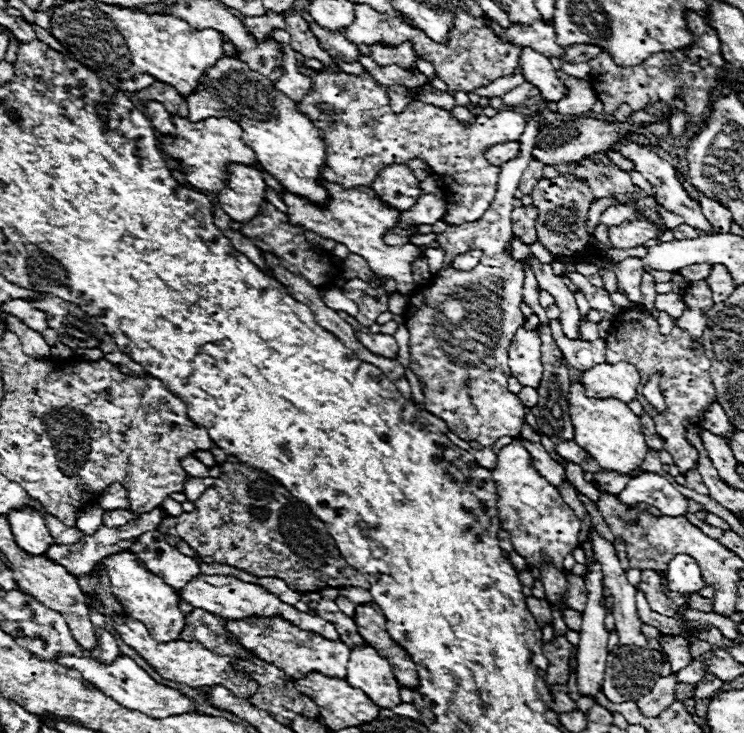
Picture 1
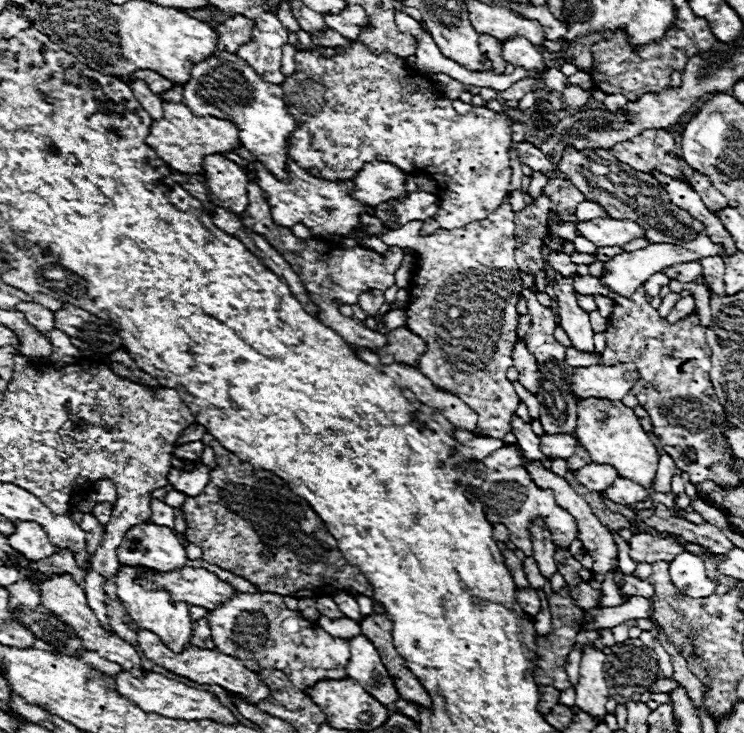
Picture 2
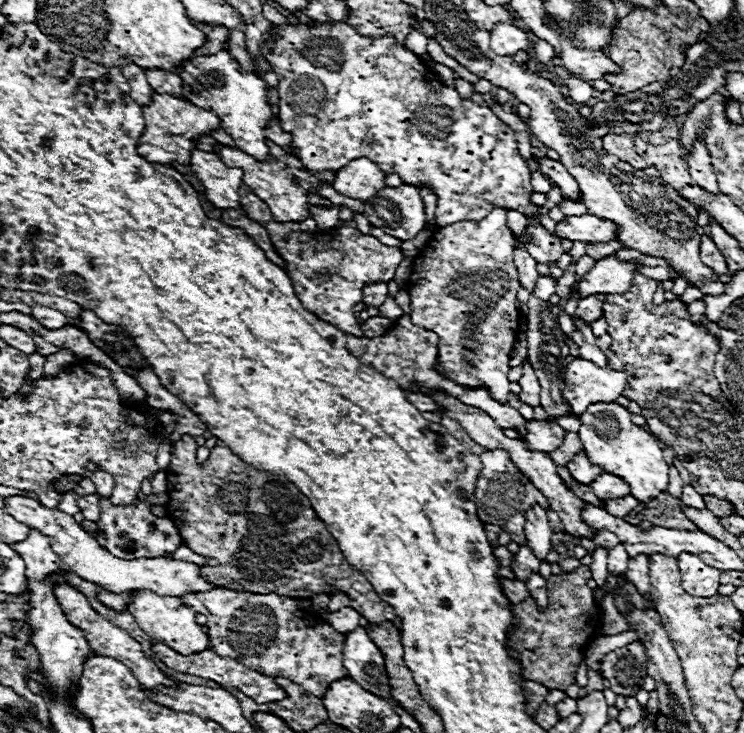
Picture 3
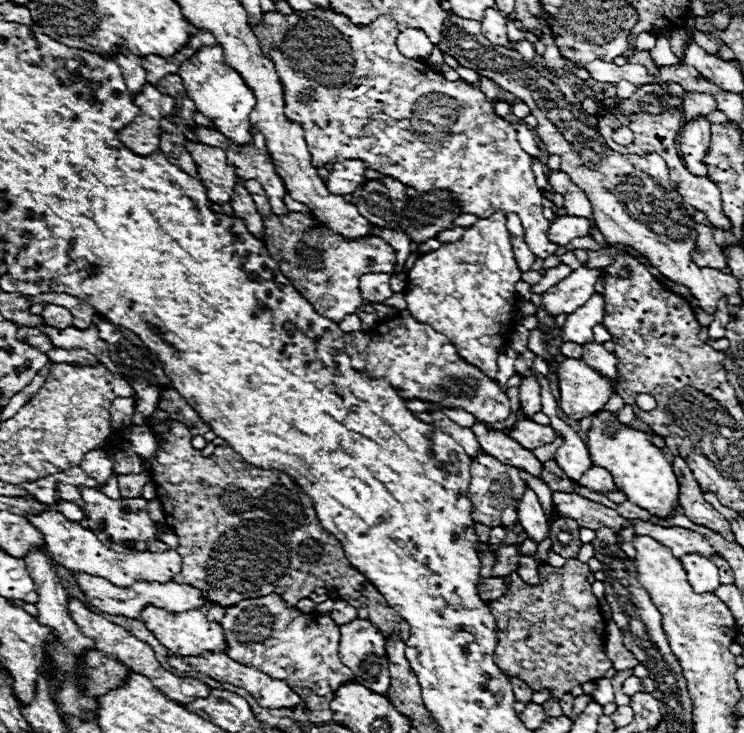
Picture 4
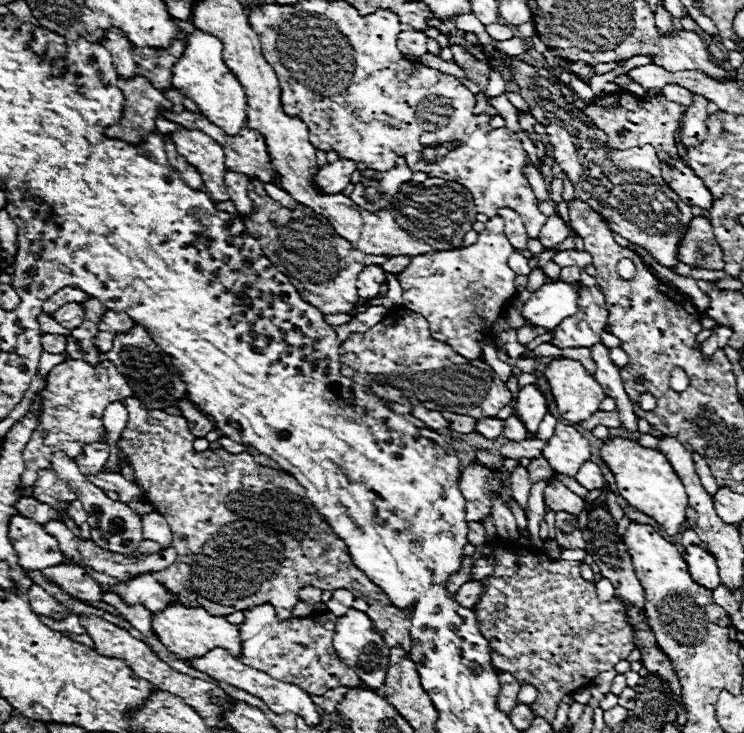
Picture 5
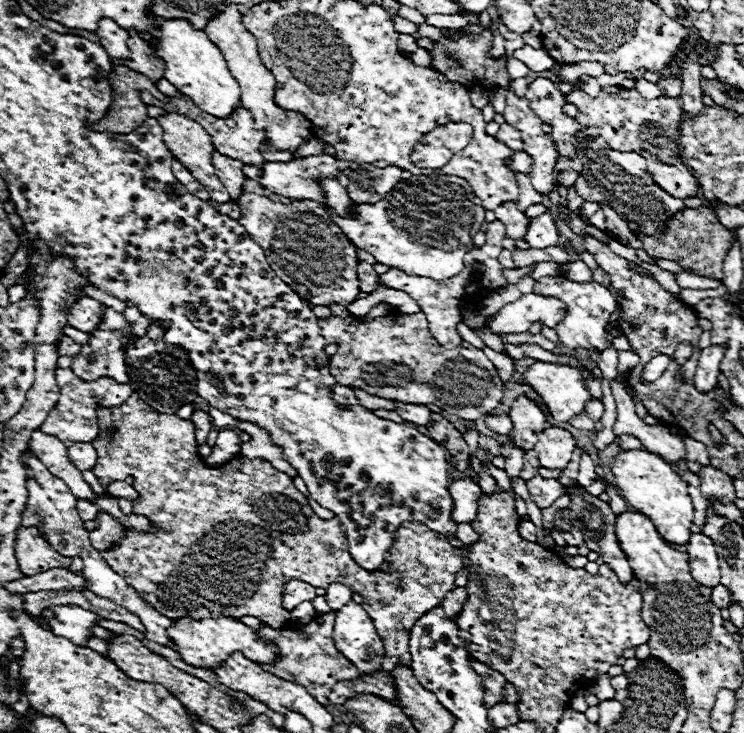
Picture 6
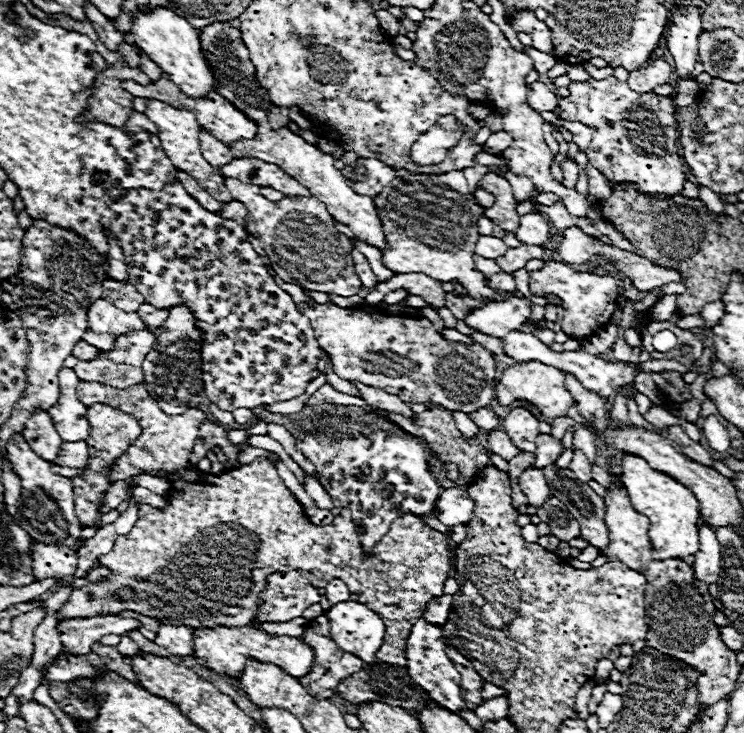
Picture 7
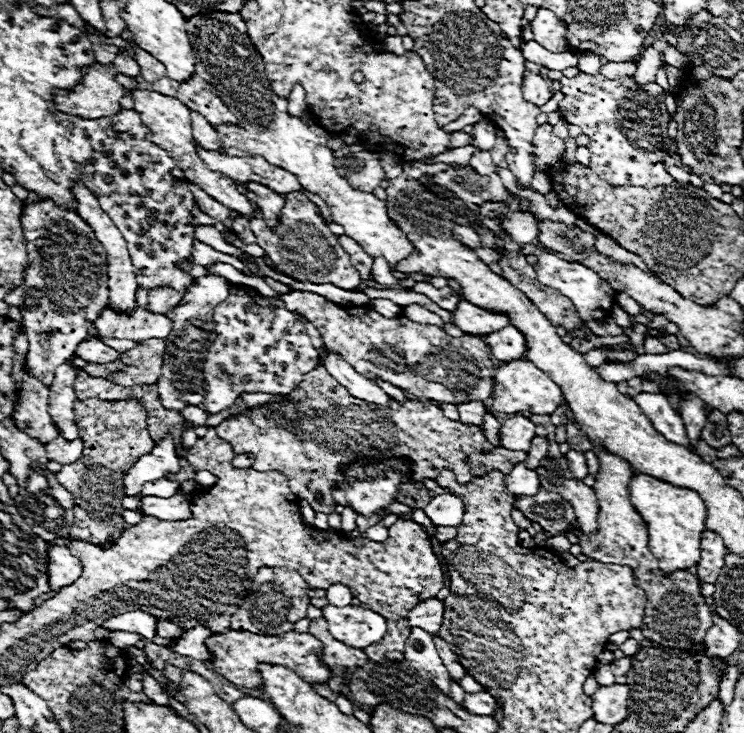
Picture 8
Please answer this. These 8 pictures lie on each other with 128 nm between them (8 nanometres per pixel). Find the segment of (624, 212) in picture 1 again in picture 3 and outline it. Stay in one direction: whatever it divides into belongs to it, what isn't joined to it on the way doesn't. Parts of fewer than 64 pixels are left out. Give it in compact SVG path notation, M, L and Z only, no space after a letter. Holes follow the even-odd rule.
M563 200L558 206L566 216L580 216L588 213L587 207L582 202Z

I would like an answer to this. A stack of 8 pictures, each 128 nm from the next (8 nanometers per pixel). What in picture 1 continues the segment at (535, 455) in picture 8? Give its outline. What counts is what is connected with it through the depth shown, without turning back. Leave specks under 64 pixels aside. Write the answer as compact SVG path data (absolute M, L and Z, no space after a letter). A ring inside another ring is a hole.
M608 470L594 472L594 486L600 488L602 492L608 492L608 494L622 492L628 482L630 482L628 474L616 474L616 472L608 472Z

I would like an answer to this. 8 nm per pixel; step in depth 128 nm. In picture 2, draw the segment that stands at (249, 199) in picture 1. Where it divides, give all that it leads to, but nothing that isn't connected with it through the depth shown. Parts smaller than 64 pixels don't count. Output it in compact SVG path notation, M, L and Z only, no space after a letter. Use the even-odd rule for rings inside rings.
M220 154L204 158L204 182L208 186L210 200L234 214L242 214L248 206L248 182L246 172Z

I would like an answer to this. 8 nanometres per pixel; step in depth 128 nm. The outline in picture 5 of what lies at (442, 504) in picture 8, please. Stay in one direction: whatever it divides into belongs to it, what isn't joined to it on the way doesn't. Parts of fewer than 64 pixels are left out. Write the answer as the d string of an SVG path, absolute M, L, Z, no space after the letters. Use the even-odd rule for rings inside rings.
M470 464L464 468L458 490L464 494L466 500L466 520L480 522L486 514L490 514L492 494L502 494L502 478L498 474L488 472L478 464Z

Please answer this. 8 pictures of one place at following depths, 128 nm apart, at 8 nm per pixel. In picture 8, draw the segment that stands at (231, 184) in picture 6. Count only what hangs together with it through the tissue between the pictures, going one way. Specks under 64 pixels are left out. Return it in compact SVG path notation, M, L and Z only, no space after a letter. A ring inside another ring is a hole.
M192 110L192 136L206 150L216 150L216 152L224 150L212 124L202 114L196 114L194 110Z

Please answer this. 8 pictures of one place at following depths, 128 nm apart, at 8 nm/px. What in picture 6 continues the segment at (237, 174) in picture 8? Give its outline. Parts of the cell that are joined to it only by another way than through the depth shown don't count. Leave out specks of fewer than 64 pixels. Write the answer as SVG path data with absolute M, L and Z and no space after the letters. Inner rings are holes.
M328 154L320 156L308 156L308 158L298 158L292 162L264 162L262 166L242 166L242 172L246 178L256 180L264 188L270 188L272 192L292 198L292 200L322 200L324 194L320 192L318 180L324 176L336 176L336 158Z

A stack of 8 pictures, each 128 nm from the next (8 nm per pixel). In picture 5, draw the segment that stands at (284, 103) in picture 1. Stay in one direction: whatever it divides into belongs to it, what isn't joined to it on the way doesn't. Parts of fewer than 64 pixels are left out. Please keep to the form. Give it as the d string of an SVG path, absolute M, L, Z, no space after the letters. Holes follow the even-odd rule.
M202 30L186 34L184 42L186 48L182 52L182 58L172 68L172 86L192 98L198 104L198 110L208 120L216 122L216 126L220 126L226 134L238 134L240 126L244 126L246 120L246 96L238 78L222 60L222 42Z

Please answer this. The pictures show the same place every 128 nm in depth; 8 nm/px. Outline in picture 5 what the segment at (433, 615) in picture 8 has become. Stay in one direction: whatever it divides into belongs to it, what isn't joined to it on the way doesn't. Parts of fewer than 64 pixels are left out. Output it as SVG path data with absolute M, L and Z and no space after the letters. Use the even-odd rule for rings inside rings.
M470 580L470 582L466 582L466 584L452 596L452 600L458 602L460 606L468 606L468 608L472 608L472 606L478 602L482 590L484 590L484 586L482 586L480 582Z

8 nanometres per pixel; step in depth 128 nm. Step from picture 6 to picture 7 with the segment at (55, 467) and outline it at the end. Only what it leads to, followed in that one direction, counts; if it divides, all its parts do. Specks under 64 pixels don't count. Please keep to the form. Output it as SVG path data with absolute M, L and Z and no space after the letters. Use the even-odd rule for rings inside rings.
M36 410L36 414L28 418L24 428L24 438L32 446L32 450L36 450L36 454L40 454L44 460L48 462L56 460L62 438L52 426L52 418L46 410Z

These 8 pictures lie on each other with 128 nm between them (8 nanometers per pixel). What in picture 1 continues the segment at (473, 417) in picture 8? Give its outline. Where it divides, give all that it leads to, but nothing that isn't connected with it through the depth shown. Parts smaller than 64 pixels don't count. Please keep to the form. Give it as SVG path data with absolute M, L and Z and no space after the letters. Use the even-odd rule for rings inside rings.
M574 440L572 442L560 442L560 444L556 444L556 452L566 462L574 462L574 464L582 464L582 460L588 458L588 452L584 452Z

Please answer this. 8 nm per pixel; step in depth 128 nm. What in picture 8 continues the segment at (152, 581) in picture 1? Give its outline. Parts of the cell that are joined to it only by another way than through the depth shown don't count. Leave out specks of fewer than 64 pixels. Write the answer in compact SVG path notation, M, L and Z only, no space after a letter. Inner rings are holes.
M228 630L226 634L214 634L206 640L208 650L212 652L212 664L218 674L224 674L232 684L244 688L260 688L262 676L258 674L258 664L272 664L272 666L288 666L308 684L312 682L328 682L330 670L322 662L322 642L312 638L312 634L302 632L286 632L286 636L258 636L252 632L238 632Z

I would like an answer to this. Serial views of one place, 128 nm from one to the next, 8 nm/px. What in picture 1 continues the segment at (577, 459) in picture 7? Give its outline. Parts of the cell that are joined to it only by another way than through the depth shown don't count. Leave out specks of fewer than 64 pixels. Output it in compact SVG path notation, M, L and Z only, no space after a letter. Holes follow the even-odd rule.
M642 472L640 476L634 476L632 482L628 482L628 486L616 496L628 506L646 502L656 506L666 516L680 516L688 510L686 498L664 476L654 472Z

